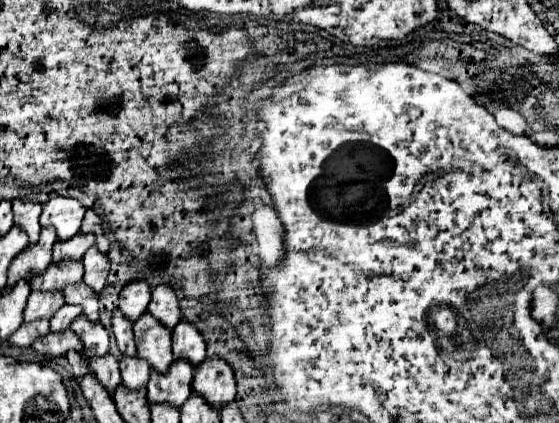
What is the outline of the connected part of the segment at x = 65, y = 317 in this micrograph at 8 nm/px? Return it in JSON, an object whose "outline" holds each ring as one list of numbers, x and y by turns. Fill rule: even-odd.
{"outline":[[65,304,61,310,55,312,55,316,51,318,51,332,63,332,71,326,71,322,81,316,81,308,79,306,71,306]]}

